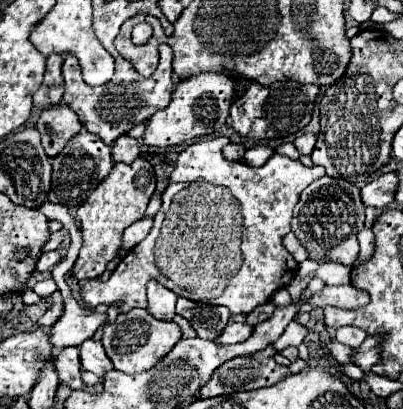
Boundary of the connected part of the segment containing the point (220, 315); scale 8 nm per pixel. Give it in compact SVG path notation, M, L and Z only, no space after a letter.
M183 297L177 301L177 315L185 317L191 323L191 327L197 331L197 337L209 341L215 341L223 333L231 317L227 307L195 303Z

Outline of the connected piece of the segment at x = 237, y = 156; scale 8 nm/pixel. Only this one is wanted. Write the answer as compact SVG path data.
M229 143L223 148L223 155L230 161L240 160L245 153L245 149L241 144Z

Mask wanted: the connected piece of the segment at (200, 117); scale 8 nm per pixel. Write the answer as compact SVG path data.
M199 73L197 77L179 81L177 89L173 91L173 99L169 107L155 113L155 117L149 119L147 131L143 135L143 143L155 147L173 147L193 137L221 135L221 127L229 117L231 97L233 97L233 81L223 73Z

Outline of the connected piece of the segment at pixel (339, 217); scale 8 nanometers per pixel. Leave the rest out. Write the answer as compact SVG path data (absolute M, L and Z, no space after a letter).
M325 175L313 181L301 193L301 199L293 211L291 231L309 251L309 257L315 259L317 263L335 261L345 267L351 267L359 255L357 231L363 229L363 221L365 221L365 205L361 201L359 189L345 179L335 179Z

